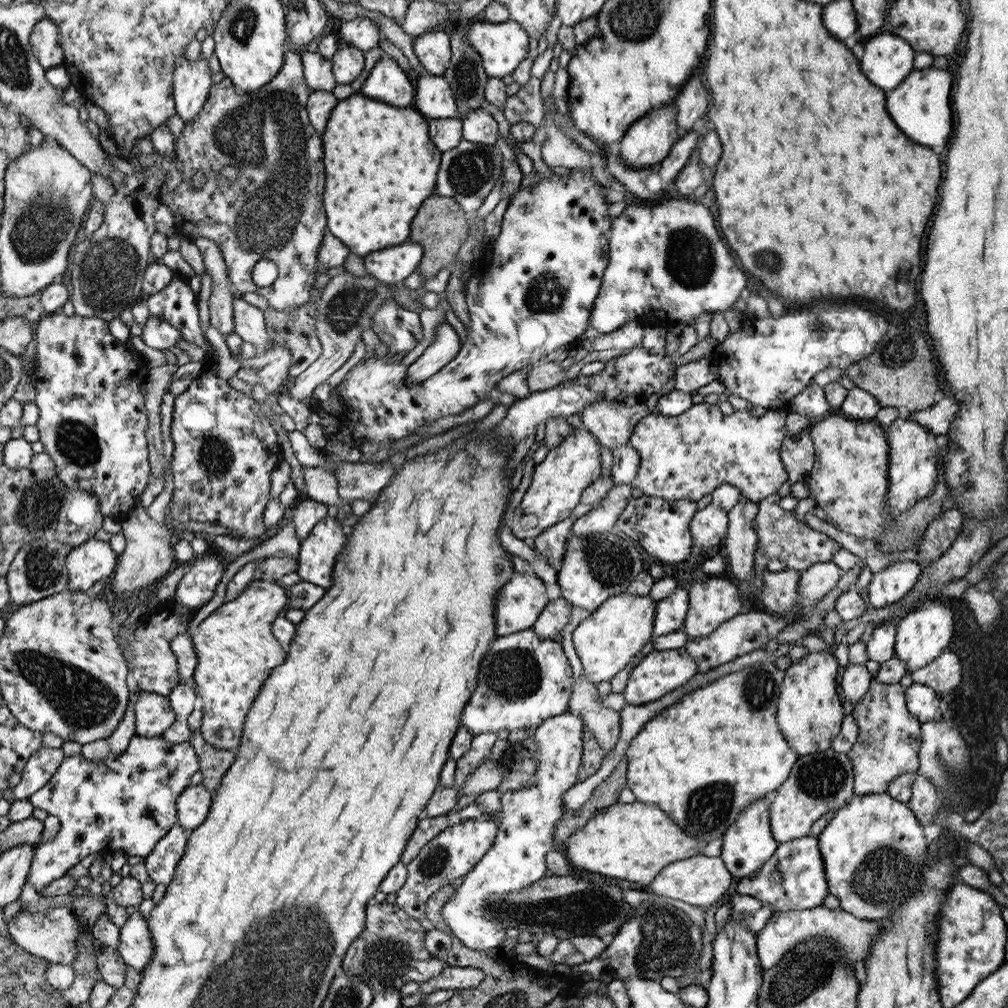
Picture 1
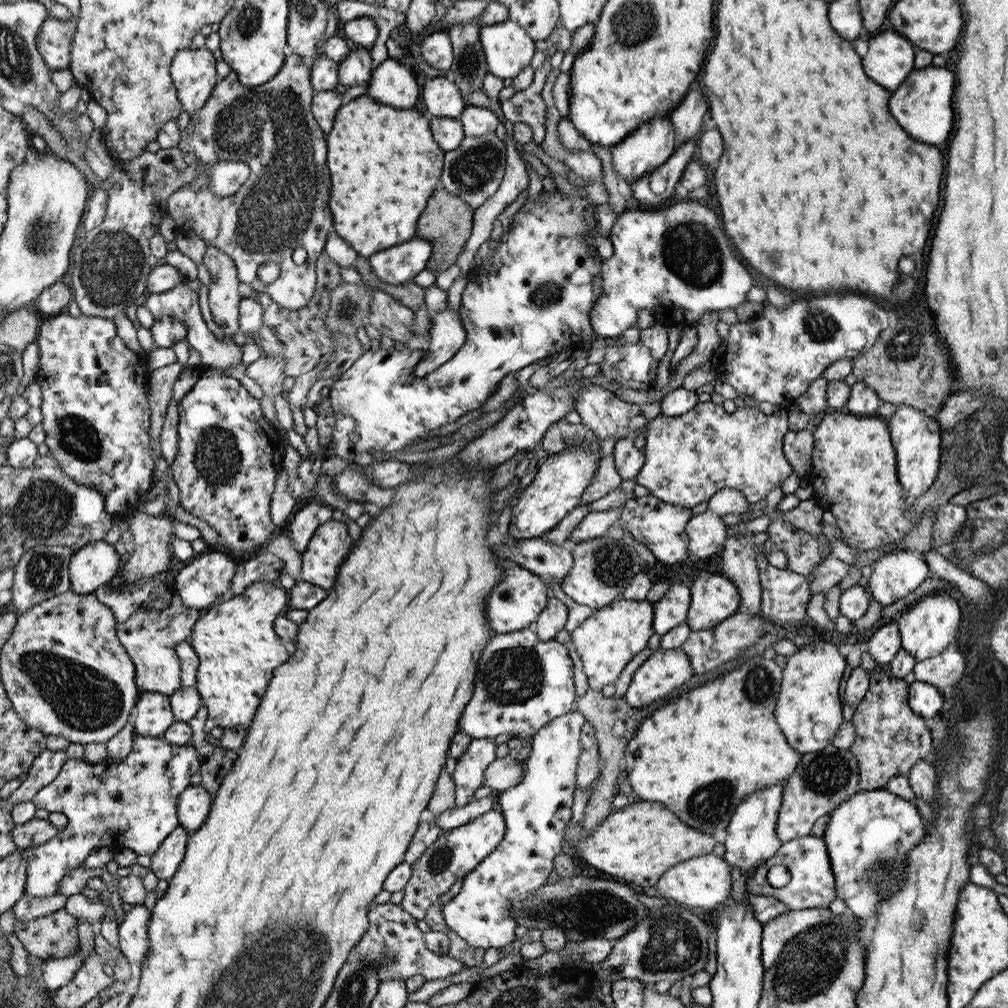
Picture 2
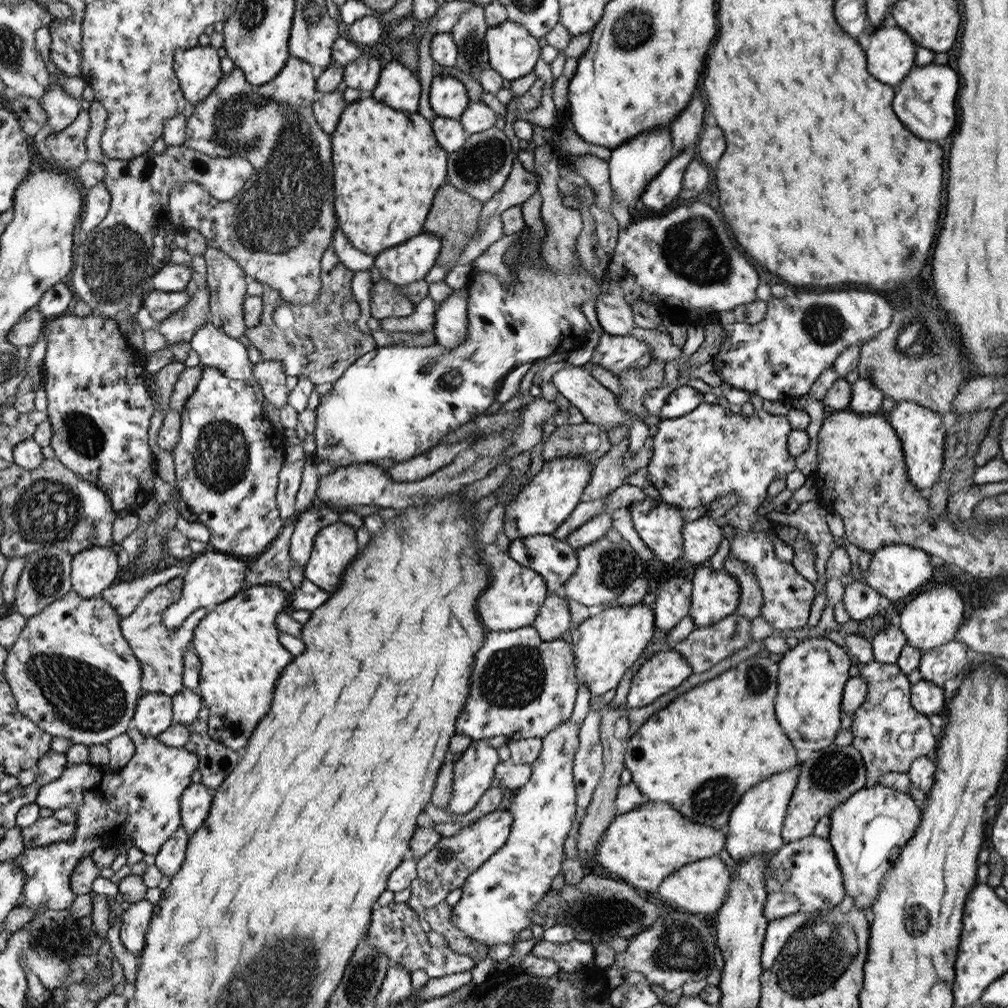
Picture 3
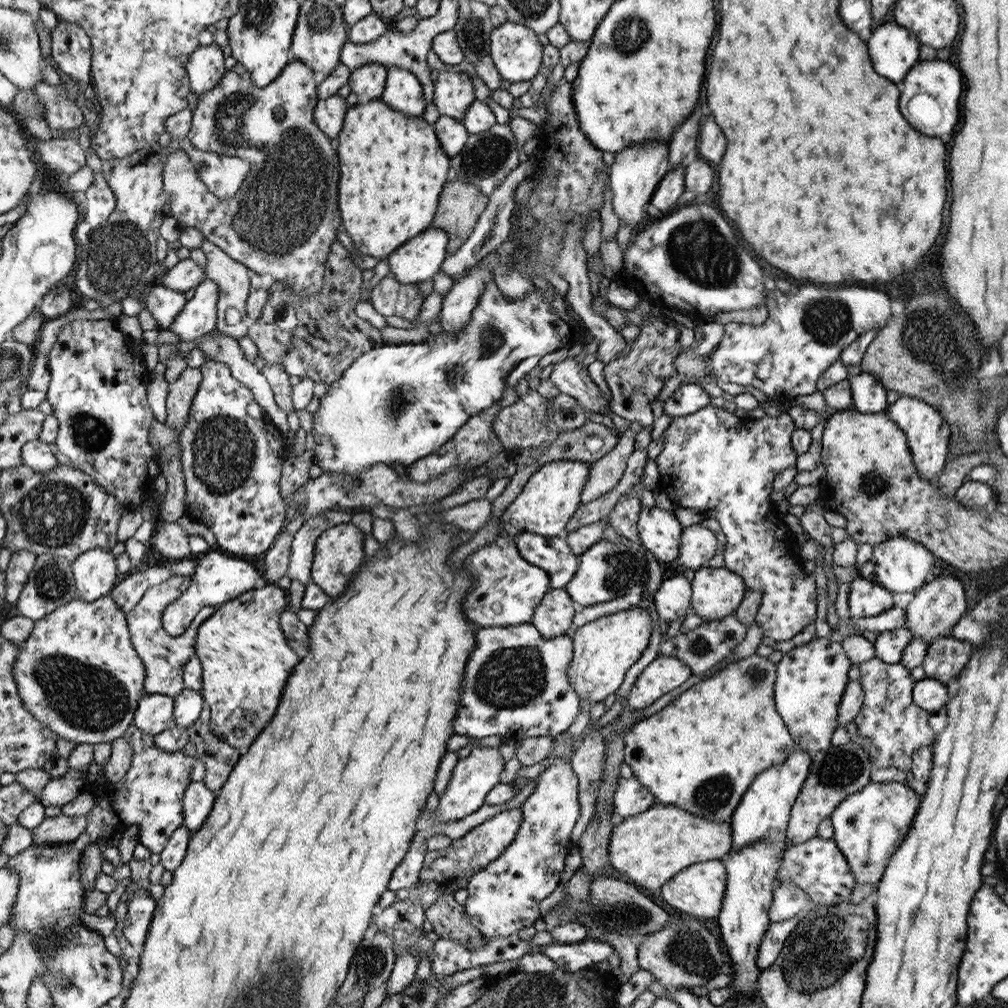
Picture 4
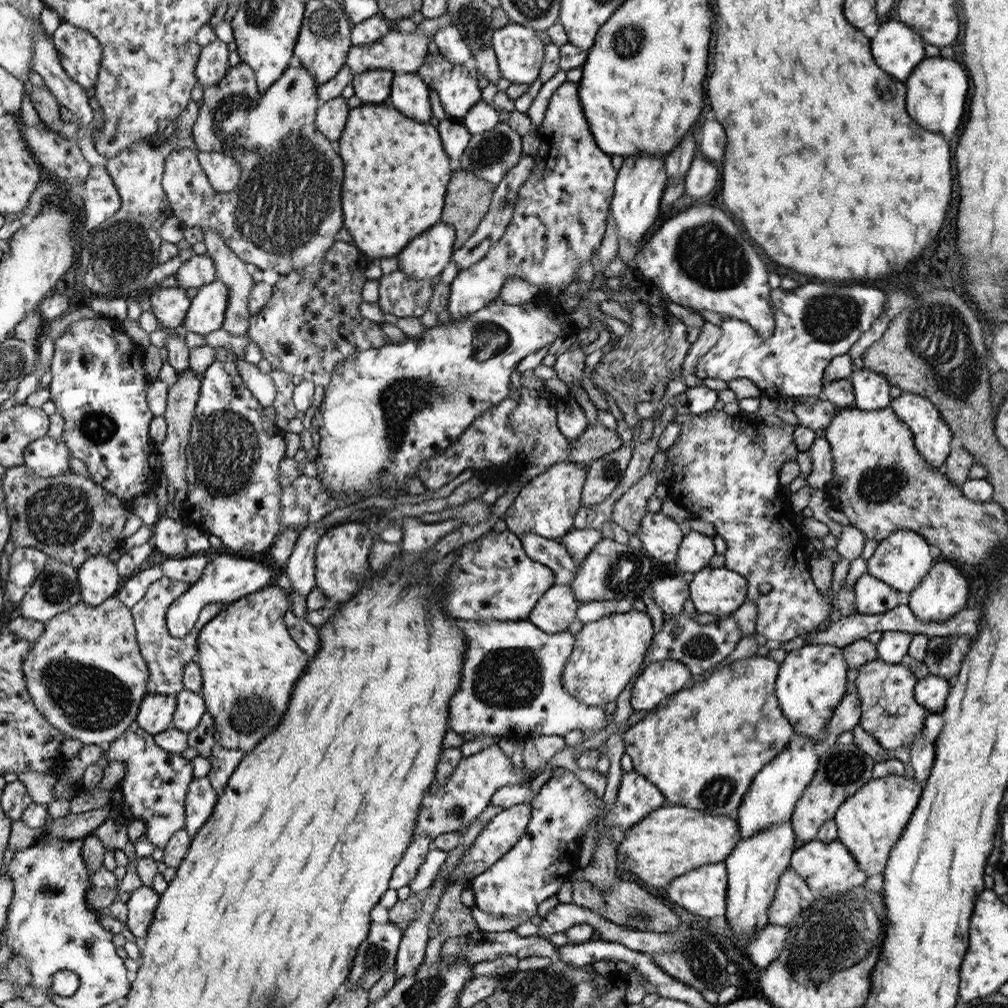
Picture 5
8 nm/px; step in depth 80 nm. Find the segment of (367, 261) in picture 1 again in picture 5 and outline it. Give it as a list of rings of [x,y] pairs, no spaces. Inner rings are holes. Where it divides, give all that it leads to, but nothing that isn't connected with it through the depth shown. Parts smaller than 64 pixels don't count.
[[[438,222],[420,238],[413,238],[405,250],[397,254],[397,270],[404,270],[409,278],[418,280],[438,276],[451,260],[455,236],[455,228]]]

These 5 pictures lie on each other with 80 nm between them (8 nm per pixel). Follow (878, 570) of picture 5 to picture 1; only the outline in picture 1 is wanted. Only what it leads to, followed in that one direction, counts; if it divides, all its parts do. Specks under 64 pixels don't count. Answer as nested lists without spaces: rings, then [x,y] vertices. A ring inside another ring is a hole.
[[[896,561],[873,574],[867,586],[869,604],[872,608],[884,608],[897,603],[913,589],[922,574],[922,568],[915,561]]]

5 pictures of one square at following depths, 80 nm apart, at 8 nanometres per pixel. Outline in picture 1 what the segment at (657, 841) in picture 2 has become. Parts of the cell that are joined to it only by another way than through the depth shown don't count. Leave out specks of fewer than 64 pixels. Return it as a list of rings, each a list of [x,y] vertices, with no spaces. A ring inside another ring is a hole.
[[[635,801],[633,804],[617,803],[605,807],[597,811],[594,816],[589,816],[585,826],[576,830],[566,840],[566,857],[576,870],[590,870],[612,878],[622,878],[646,888],[666,866],[700,854],[707,845],[690,836],[684,828],[678,828],[672,820],[666,812],[662,812],[660,807],[653,803]]]

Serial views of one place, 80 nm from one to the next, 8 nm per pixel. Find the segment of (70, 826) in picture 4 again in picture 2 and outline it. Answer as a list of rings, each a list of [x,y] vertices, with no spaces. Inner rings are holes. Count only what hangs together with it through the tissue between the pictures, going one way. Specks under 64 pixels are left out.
[[[34,817],[26,824],[15,824],[10,832],[10,837],[18,849],[31,850],[34,846],[46,844],[54,836],[58,836],[62,831],[58,831],[48,821]]]

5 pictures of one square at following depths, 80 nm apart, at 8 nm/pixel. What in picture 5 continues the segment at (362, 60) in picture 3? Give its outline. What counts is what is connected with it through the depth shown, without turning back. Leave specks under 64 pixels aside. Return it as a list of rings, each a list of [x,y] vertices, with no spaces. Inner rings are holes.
[[[389,70],[362,71],[359,75],[353,75],[351,85],[362,104],[388,102],[392,92],[393,76],[394,72]]]

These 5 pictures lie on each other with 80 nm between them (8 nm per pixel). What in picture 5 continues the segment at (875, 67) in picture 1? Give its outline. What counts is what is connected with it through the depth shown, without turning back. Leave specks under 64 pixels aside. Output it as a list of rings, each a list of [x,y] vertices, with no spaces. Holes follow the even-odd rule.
[[[903,22],[881,23],[874,36],[874,58],[886,74],[906,80],[925,58],[923,38]]]

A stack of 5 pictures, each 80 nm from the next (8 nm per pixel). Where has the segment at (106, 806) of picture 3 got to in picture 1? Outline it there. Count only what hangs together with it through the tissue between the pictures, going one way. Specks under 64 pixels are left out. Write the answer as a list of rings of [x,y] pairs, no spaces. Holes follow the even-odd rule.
[[[136,734],[122,755],[110,752],[100,761],[86,760],[82,754],[66,757],[46,786],[29,798],[34,808],[58,817],[60,830],[52,840],[35,846],[27,881],[40,892],[57,878],[68,874],[78,862],[101,851],[120,850],[129,856],[148,857],[176,824],[177,799],[190,786],[190,778],[198,771],[201,771],[200,758],[193,743],[172,744],[162,736],[148,738]]]

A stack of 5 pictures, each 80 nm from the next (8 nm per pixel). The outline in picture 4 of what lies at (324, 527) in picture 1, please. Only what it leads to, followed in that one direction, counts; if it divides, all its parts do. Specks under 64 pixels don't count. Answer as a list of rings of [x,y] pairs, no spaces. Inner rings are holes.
[[[351,522],[340,524],[325,530],[317,538],[312,561],[311,582],[317,584],[331,598],[338,598],[348,589],[351,578],[364,562],[363,527]]]

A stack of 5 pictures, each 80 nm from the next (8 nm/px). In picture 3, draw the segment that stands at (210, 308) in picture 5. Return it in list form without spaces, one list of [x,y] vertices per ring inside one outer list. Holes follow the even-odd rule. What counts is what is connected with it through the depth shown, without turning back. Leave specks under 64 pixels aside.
[[[206,286],[190,298],[184,309],[160,324],[158,331],[168,344],[190,343],[192,336],[211,319],[210,298],[210,289]]]

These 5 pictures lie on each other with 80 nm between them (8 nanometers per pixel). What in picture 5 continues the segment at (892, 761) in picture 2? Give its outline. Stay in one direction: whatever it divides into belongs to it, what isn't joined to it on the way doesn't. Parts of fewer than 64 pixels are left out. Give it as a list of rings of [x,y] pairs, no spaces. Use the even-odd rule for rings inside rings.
[[[876,658],[858,669],[855,685],[861,700],[859,724],[889,754],[893,754],[896,748],[909,748],[915,736],[923,730],[928,710],[916,702],[914,691],[917,682],[905,662],[889,663]]]

